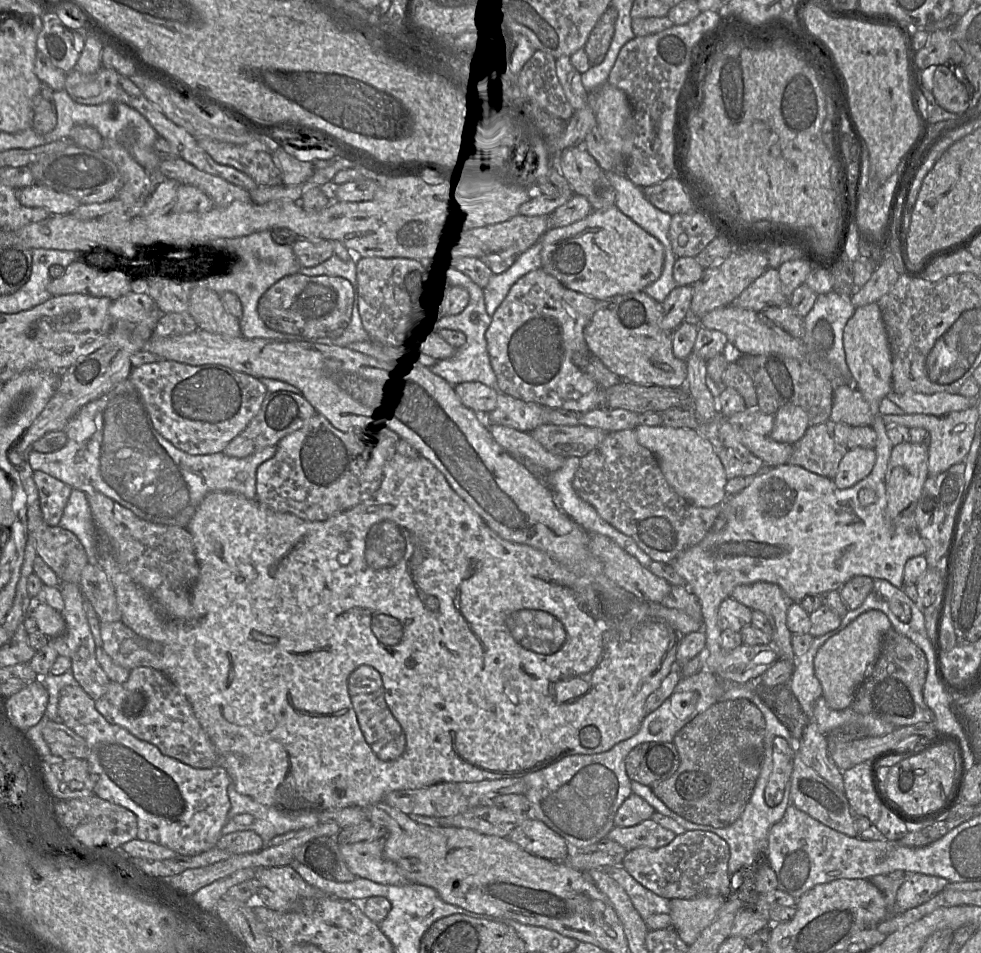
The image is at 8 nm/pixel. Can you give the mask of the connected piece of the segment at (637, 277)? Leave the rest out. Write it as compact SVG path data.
M615 205L593 210L588 216L568 226L549 229L541 238L541 268L566 288L597 301L643 291L661 275L664 265L664 247Z

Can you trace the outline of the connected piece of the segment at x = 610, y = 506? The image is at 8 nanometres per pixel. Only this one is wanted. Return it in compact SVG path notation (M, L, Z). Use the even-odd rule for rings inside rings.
M634 429L607 433L588 454L580 458L573 488L592 505L598 515L621 533L631 537L652 561L671 563L686 549L698 544L712 529L719 507L696 507L679 496L666 482L655 455L639 444Z

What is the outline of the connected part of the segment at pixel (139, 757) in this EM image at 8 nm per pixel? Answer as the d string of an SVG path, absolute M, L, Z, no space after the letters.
M68 685L61 689L58 716L67 728L86 742L89 750L86 761L90 773L96 776L94 795L133 812L137 818L139 840L166 846L180 855L196 855L216 847L231 808L228 788L232 781L223 766L194 768L164 755L155 745L140 740L128 730L106 721L96 710L95 701L79 685Z

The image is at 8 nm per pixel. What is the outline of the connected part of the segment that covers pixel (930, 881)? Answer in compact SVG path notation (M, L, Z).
M906 873L905 882L901 885L896 895L896 912L904 912L929 901L949 883L951 882L947 879L938 876L930 876L921 873Z

